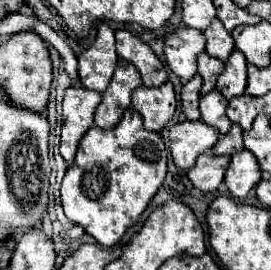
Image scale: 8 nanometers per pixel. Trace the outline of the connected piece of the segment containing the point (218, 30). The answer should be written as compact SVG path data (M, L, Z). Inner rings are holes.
M213 20L211 26L203 32L205 38L207 38L207 48L205 52L209 52L213 58L219 58L221 62L225 62L229 58L229 54L233 52L235 48L235 42L231 38L231 34L223 28L221 20Z

